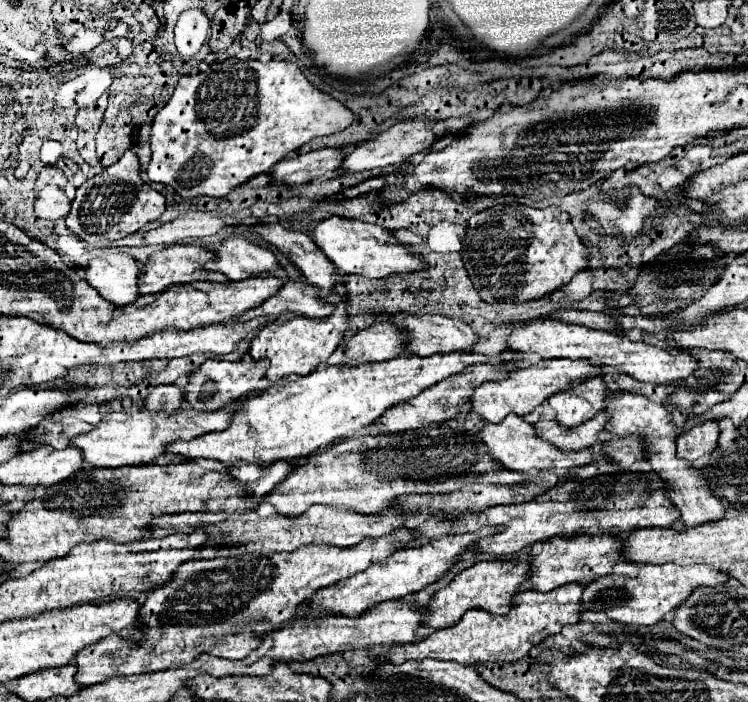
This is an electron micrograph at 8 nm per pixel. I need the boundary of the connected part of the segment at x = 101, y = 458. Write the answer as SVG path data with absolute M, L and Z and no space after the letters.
M228 405L220 411L196 411L196 409L182 409L178 413L156 413L150 415L146 409L142 409L140 413L108 413L100 419L100 423L84 433L74 437L70 443L74 447L78 447L84 455L84 463L92 465L92 467L124 467L124 465L140 465L140 463L150 463L154 457L162 455L166 445L178 439L190 441L198 435L210 433L210 431L222 431L224 427L228 427L230 417L234 413L236 405Z

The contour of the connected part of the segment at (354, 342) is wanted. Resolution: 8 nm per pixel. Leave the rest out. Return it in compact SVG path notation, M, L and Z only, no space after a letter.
M376 321L372 327L358 331L344 343L344 365L362 365L372 361L388 361L404 353L406 335L388 321Z

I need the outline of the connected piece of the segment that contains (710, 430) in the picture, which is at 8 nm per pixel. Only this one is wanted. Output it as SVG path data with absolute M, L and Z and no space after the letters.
M718 421L698 423L696 427L690 427L676 439L678 457L694 461L702 455L710 455L718 447L718 435L720 435Z

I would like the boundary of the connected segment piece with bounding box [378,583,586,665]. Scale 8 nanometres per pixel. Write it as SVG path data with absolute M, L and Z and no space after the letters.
M568 583L548 593L540 593L536 589L522 591L516 599L516 605L510 607L506 615L492 615L482 609L468 611L456 625L438 629L420 643L390 647L386 653L378 655L378 659L394 665L410 659L420 661L428 657L440 661L456 661L460 665L476 665L486 661L518 661L528 655L534 645L542 643L548 635L556 635L564 625L574 625L580 621L580 615L586 611L582 607L584 587L584 583Z

